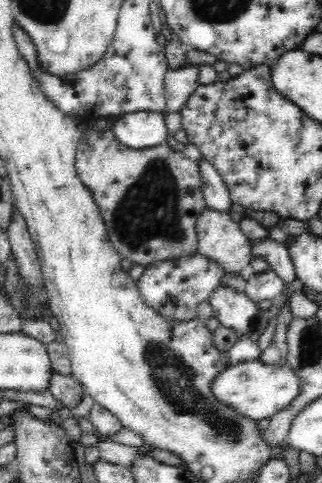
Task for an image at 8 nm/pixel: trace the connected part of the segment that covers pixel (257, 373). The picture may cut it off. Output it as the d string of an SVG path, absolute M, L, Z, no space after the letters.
M254 359L241 361L225 368L223 372L219 372L211 380L209 389L219 403L231 407L237 415L257 422L258 420L270 419L271 416L283 410L299 394L299 379L287 366L287 363L269 366Z

